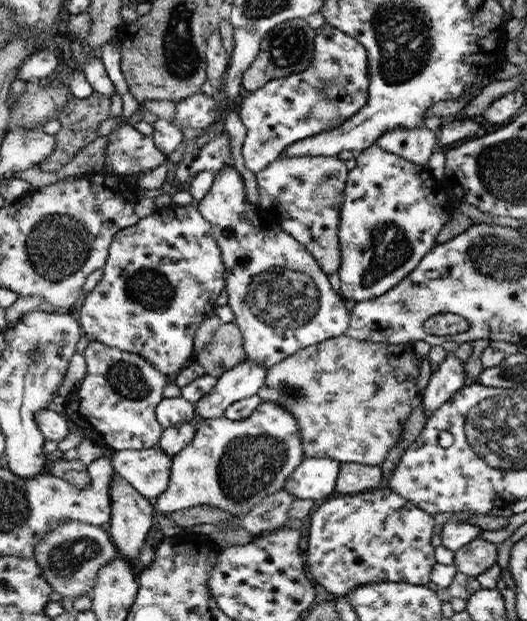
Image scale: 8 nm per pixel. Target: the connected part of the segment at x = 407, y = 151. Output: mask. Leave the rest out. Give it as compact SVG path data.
M427 128L400 129L387 132L376 139L376 144L384 150L400 155L412 163L426 165L436 145L437 132Z

